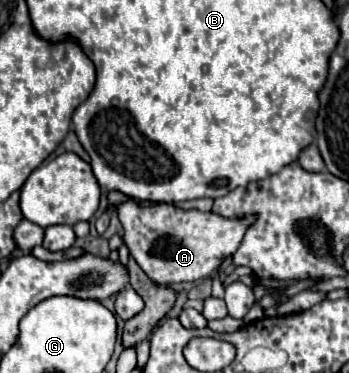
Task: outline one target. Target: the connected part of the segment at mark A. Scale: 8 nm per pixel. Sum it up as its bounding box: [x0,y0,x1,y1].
[117,199,257,285]

